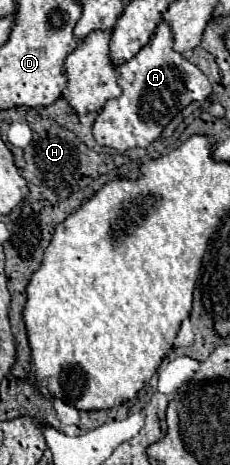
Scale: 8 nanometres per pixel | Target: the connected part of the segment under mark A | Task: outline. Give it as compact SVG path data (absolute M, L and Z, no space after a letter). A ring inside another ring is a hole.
M160 22L150 42L128 62L118 66L118 82L122 86L122 94L114 100L108 100L94 122L94 138L100 146L108 146L114 150L128 150L142 146L146 148L154 142L162 128L190 102L206 100L212 92L212 84L200 72L196 64L192 64L184 54L174 48L174 34L168 22Z

